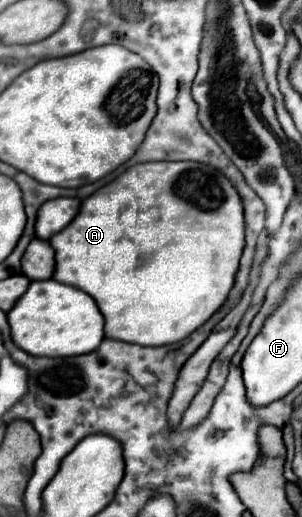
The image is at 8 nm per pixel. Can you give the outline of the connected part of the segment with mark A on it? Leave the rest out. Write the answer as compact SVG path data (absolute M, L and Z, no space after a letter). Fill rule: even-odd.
M146 162L88 196L78 216L50 238L56 250L54 280L76 286L96 300L105 320L105 337L142 346L180 342L200 328L228 298L244 250L244 206L238 190L220 170L200 162ZM206 202L206 210L190 204Z

